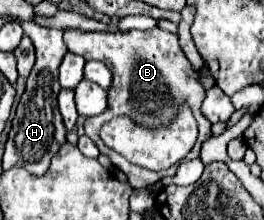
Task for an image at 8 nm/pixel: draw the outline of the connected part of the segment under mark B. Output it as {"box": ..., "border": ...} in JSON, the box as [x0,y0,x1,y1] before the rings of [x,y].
{"box":[65,28,211,188],"border":[[[151,28],[151,30],[131,30],[131,32],[79,32],[79,30],[65,30],[65,44],[69,48],[69,52],[83,56],[85,60],[101,60],[109,66],[111,74],[113,74],[113,86],[109,88],[109,106],[103,114],[97,114],[93,118],[85,120],[85,134],[97,144],[99,152],[109,156],[109,160],[113,162],[113,166],[117,166],[129,180],[129,184],[133,188],[146,188],[150,184],[155,184],[163,176],[171,176],[175,174],[178,165],[173,165],[163,173],[139,168],[131,162],[127,162],[121,154],[109,150],[101,138],[99,138],[99,128],[109,122],[111,118],[117,116],[131,116],[137,118],[139,122],[147,124],[147,126],[159,126],[163,122],[167,122],[181,100],[185,100],[197,120],[197,128],[199,128],[199,136],[197,142],[193,146],[193,150],[187,154],[185,161],[192,160],[199,156],[199,148],[201,144],[211,136],[211,124],[209,120],[201,114],[201,102],[205,100],[205,88],[197,82],[197,72],[193,72],[189,60],[185,58],[177,36],[169,34],[165,30],[159,28]]]}

